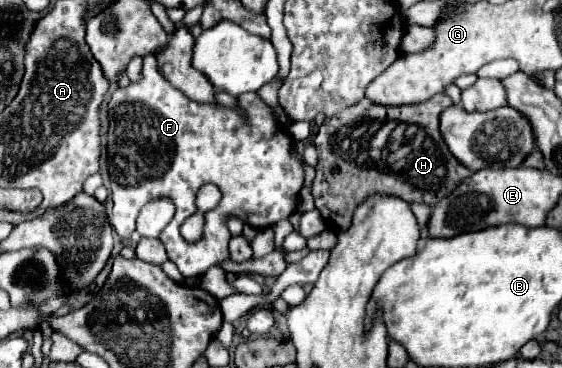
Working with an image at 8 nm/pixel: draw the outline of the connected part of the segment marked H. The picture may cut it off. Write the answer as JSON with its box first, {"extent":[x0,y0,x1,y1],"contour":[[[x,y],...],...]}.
{"extent":[312,94,472,230],"contour":[[[436,94],[432,96],[430,100],[422,102],[422,104],[408,104],[408,106],[380,106],[380,104],[372,104],[372,100],[368,98],[362,98],[360,102],[348,106],[348,110],[342,110],[340,114],[332,116],[332,118],[326,118],[314,138],[314,146],[320,154],[318,158],[318,164],[316,164],[316,178],[314,178],[314,186],[312,186],[312,196],[316,200],[316,208],[320,210],[322,218],[326,220],[326,224],[330,224],[332,228],[338,228],[338,230],[346,230],[350,226],[350,220],[352,220],[352,212],[354,208],[368,196],[368,194],[394,194],[406,202],[426,202],[428,206],[436,204],[440,198],[448,196],[466,176],[470,176],[472,172],[464,166],[460,166],[460,162],[456,158],[452,158],[452,154],[448,152],[448,148],[444,146],[444,140],[442,140],[442,150],[440,150],[440,130],[438,130],[438,116],[444,108],[452,106],[452,100],[446,96],[446,94]]]}

